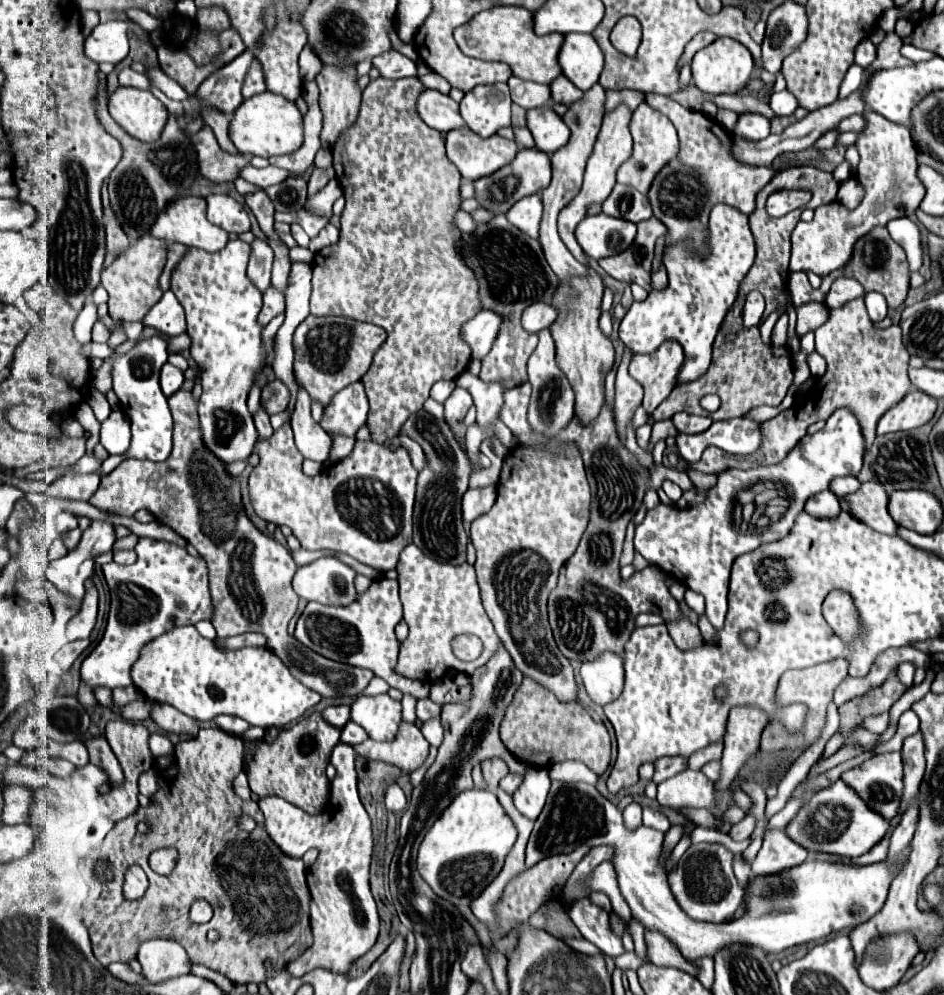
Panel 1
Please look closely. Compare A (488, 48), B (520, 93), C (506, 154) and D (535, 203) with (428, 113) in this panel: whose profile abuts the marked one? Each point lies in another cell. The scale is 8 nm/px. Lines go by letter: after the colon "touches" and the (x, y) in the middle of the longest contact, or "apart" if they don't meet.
A: apart
B: apart
C: touches (453, 129)
D: apart

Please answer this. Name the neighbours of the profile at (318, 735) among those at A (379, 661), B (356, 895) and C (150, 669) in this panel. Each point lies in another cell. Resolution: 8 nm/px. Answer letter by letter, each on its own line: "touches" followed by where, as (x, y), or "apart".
A: apart
B: touches (298, 806)
C: touches (296, 720)

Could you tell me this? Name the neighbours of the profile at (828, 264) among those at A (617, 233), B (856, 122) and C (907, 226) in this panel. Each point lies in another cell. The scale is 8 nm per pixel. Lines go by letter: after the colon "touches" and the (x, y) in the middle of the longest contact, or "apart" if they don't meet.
A: apart
B: touches (863, 124)
C: touches (896, 218)

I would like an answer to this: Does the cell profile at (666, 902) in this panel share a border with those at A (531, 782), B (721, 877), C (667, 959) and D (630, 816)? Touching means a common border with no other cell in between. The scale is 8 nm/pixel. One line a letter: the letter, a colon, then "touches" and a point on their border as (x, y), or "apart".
A: touches (546, 798)
B: touches (685, 911)
C: touches (671, 942)
D: touches (628, 826)

